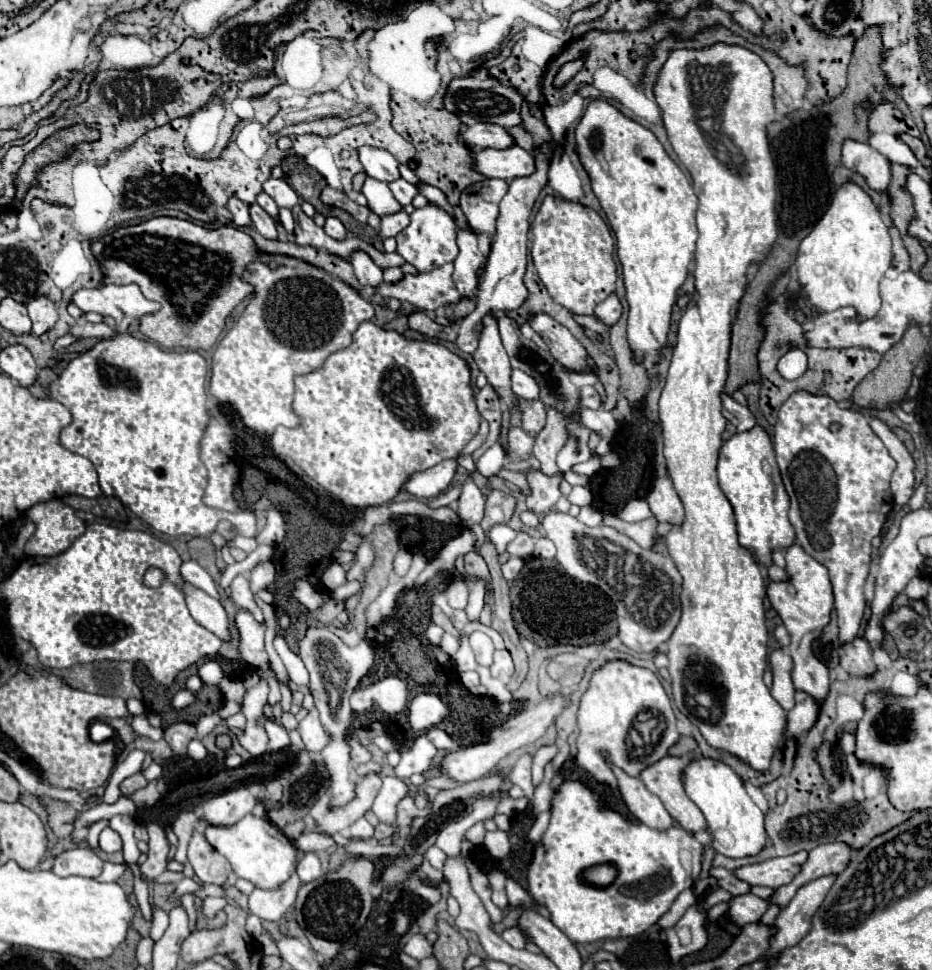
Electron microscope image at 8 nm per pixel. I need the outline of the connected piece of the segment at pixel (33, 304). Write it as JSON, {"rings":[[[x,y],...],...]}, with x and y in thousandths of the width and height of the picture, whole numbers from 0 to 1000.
{"rings":[[[36,305],[36,309],[32,309],[32,313],[28,313],[32,330],[34,330],[34,342],[36,344],[47,344],[49,340],[54,340],[60,330],[60,313],[52,307],[52,305]]]}

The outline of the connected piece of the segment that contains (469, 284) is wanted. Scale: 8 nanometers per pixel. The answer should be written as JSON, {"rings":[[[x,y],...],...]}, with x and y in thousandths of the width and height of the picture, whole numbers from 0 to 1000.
{"rings":[[[502,235],[491,237],[491,254],[494,254],[494,262],[487,268],[487,285],[491,285],[494,291],[489,297],[496,305],[509,307],[513,301],[511,280],[515,274],[521,272],[521,264],[517,264],[517,260],[513,258],[511,241]]]}

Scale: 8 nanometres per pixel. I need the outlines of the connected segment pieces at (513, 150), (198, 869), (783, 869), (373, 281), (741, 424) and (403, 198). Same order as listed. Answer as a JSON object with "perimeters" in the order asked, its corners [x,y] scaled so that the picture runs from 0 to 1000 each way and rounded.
{"perimeters":[[[[547,151],[541,155],[517,153],[506,157],[509,175],[521,184],[554,184],[567,181],[573,177],[573,163],[569,157],[556,151]]],[[[208,854],[204,870],[202,870],[202,889],[208,895],[208,901],[219,909],[219,911],[232,911],[240,913],[245,901],[247,901],[247,889],[232,878],[219,860]]],[[[854,878],[850,882],[828,885],[828,887],[822,887],[822,889],[815,889],[815,891],[790,895],[785,901],[792,907],[803,909],[805,913],[835,915],[835,913],[845,911],[858,899],[865,885],[867,885],[867,878]]],[[[380,258],[373,270],[380,274],[382,287],[388,295],[403,295],[410,291],[410,276],[406,276],[391,258]]],[[[775,404],[775,429],[785,435],[790,439],[792,445],[798,445],[798,443],[805,443],[809,437],[811,437],[811,431],[807,429],[807,425],[792,416],[785,408],[781,408],[779,404]]],[[[427,184],[427,186],[423,186],[423,190],[416,190],[416,194],[421,196],[423,204],[425,204],[425,206],[427,206],[431,212],[440,210],[440,208],[442,208],[442,204],[448,200],[448,194],[446,194],[444,190],[436,188],[433,184]]]]}

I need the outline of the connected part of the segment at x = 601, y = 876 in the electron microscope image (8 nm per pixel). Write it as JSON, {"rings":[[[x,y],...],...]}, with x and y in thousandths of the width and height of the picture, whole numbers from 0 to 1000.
{"rings":[[[655,891],[637,893],[637,895],[627,899],[627,907],[637,911],[637,913],[652,913],[652,911],[657,911],[659,903],[661,903],[661,895],[655,893]]]}

